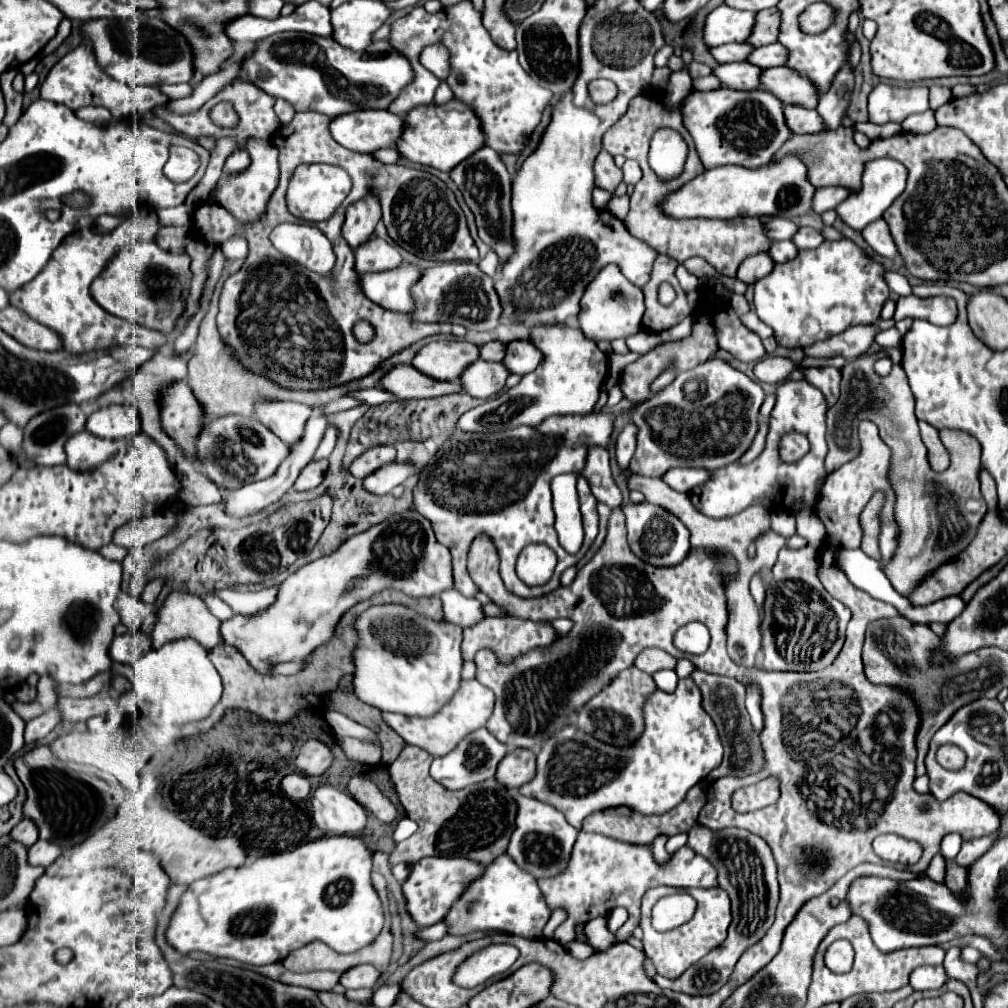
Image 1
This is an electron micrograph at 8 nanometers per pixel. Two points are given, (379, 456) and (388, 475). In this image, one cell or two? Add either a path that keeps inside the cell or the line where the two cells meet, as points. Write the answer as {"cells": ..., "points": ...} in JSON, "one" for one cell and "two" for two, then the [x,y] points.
{"cells":"two","points":[[362,481],[367,476],[374,474],[376,471],[379,471],[383,466],[386,466],[387,464],[396,461]]}

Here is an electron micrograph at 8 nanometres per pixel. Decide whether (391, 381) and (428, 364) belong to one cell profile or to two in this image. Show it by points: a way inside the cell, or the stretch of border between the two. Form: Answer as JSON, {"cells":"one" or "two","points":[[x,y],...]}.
{"cells":"two","points":[[411,365],[413,365],[413,368],[419,370],[421,374],[425,374],[425,376],[430,376],[435,380],[458,380]]}

